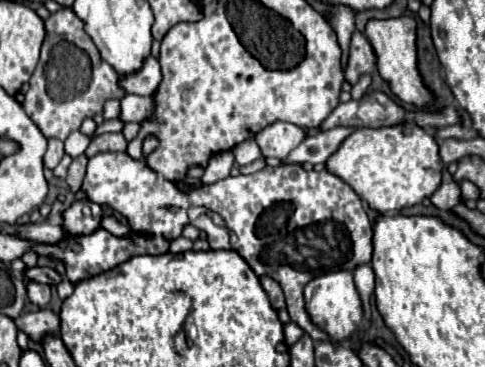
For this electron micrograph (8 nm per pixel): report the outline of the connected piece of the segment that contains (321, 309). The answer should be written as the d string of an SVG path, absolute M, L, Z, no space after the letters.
M331 271L331 273L311 279L305 285L305 305L307 305L307 313L313 319L313 323L319 329L323 329L333 341L341 341L341 339L349 337L357 329L357 325L363 317L361 299L353 285L351 271Z

